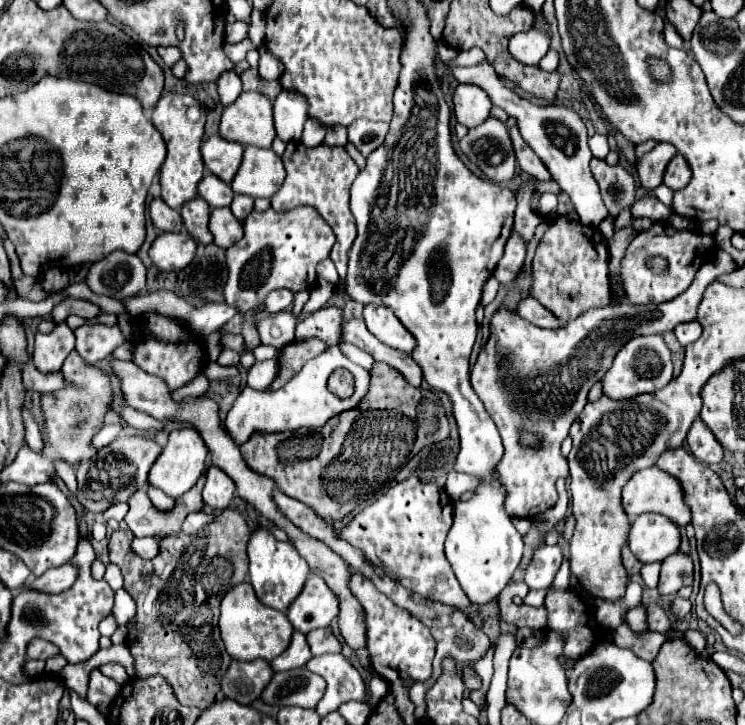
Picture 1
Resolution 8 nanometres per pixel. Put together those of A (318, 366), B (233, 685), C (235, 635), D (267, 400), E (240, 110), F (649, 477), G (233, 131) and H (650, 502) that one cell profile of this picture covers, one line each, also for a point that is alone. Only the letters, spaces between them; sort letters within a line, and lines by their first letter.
A D
B
C
E G
F H

